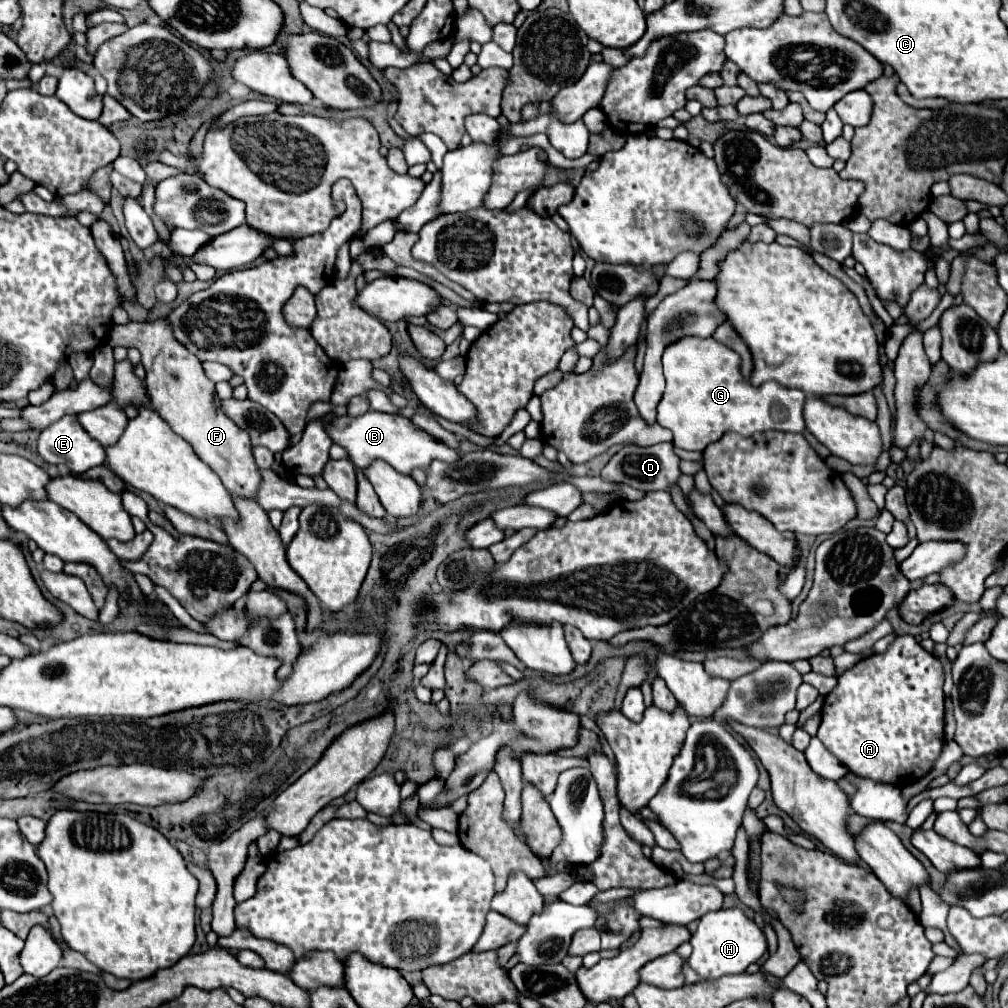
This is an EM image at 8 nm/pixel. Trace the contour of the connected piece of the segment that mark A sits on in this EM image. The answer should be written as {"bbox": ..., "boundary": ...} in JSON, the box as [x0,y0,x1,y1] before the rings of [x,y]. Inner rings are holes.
{"bbox":[818,635,944,787],"boundary":[[[902,635],[896,637],[888,649],[884,653],[876,653],[872,657],[860,659],[852,669],[848,669],[842,677],[838,677],[838,685],[824,697],[824,707],[822,707],[822,725],[818,729],[818,739],[856,775],[860,777],[868,777],[872,781],[880,781],[880,783],[890,783],[890,785],[898,785],[898,787],[906,787],[912,785],[914,781],[922,779],[934,765],[936,757],[942,751],[944,745],[944,693],[942,693],[942,685],[944,685],[944,671],[942,671],[942,663],[930,655],[912,635]]]}

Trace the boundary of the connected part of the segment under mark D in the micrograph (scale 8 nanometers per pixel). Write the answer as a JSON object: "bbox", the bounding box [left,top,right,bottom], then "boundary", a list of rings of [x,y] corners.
{"bbox":[602,443,680,491],"boundary":[[[658,443],[652,447],[640,447],[640,445],[624,445],[602,469],[602,479],[612,481],[612,483],[626,483],[634,489],[642,491],[668,491],[670,485],[674,485],[680,477],[678,469],[678,455],[674,453],[672,443]]]}

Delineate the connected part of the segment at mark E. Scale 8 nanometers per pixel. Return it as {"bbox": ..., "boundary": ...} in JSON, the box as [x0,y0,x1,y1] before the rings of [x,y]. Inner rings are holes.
{"bbox":[38,415,106,473],"boundary":[[[66,415],[42,429],[38,453],[46,463],[66,465],[72,473],[86,473],[106,461],[104,447],[82,431],[76,415]]]}

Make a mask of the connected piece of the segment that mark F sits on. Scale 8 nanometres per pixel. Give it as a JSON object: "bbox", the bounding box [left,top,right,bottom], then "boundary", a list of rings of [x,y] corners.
{"bbox":[106,319,258,499],"boundary":[[[166,319],[112,325],[106,343],[110,347],[136,347],[142,353],[152,409],[174,433],[182,435],[182,439],[192,445],[194,453],[222,479],[232,497],[254,499],[254,491],[258,491],[258,467],[252,457],[250,437],[222,411],[222,399],[216,395],[216,385],[206,377],[198,357],[190,355],[190,351],[170,335]]]}

